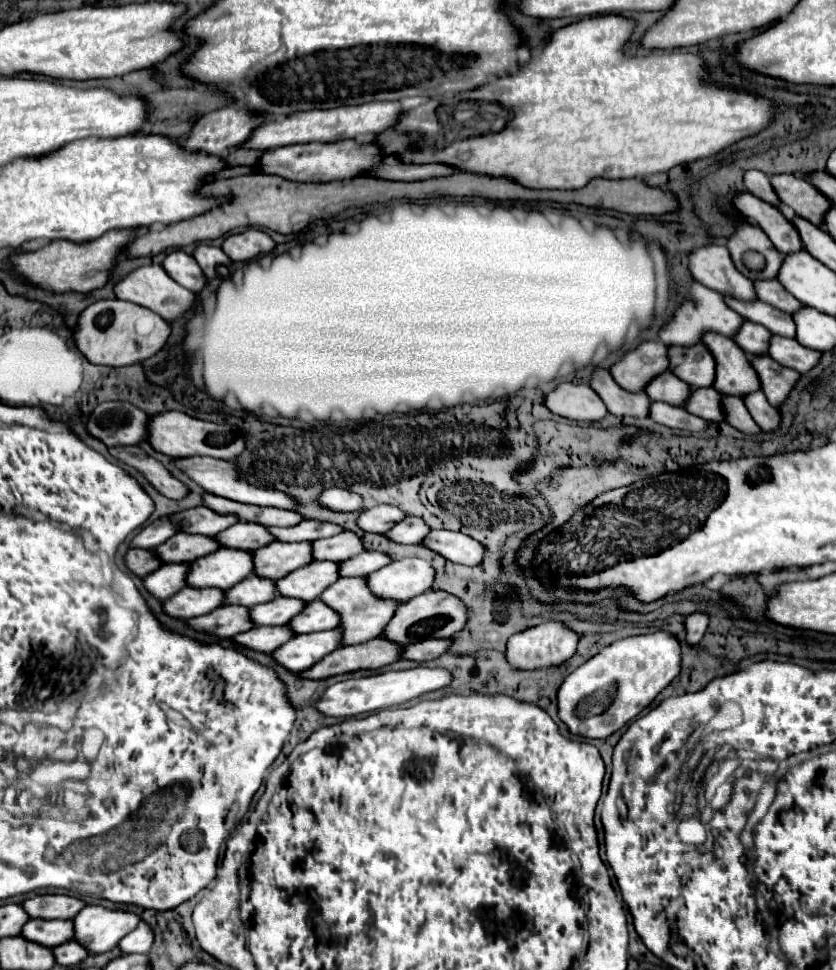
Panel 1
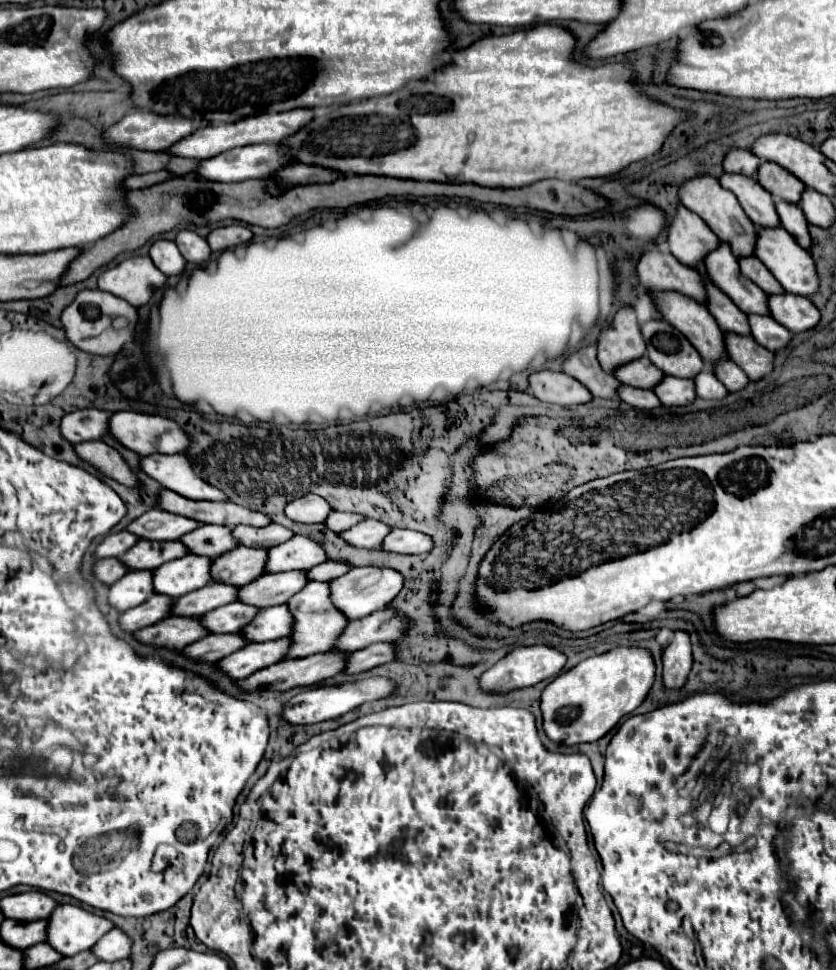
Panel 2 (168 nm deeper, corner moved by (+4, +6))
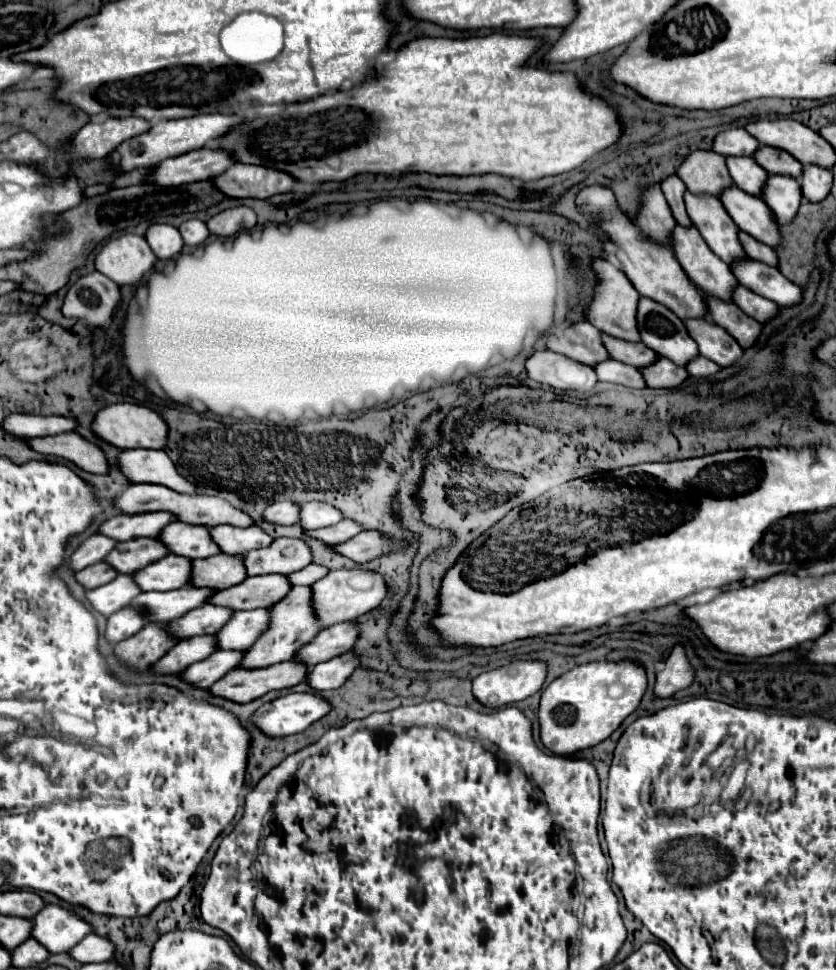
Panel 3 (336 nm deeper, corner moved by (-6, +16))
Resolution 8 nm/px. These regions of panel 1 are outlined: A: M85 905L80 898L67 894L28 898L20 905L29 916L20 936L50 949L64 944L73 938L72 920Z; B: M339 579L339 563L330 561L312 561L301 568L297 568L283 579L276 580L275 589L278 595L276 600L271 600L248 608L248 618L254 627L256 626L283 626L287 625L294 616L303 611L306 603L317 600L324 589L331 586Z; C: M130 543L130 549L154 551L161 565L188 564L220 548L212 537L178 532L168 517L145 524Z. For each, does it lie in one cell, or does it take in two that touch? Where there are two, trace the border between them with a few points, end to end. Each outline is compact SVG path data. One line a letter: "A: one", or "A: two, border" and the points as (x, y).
A: two, border (29, 919), (69, 919), (71, 921)
B: two, border (278, 597), (295, 597), (302, 599), (305, 603)
C: two, border (177, 530), (165, 541), (153, 550)

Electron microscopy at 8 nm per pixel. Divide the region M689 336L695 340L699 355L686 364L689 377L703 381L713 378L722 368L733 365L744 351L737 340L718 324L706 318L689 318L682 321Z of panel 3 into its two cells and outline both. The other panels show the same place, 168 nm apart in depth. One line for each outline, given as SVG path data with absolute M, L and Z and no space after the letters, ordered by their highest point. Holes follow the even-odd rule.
M709 317L689 318L682 322L697 343L699 355L709 358L721 368L731 366L742 358L744 351L737 340Z
M701 355L692 357L692 360L689 360L684 368L689 373L689 377L700 381L713 378L716 373L722 370L718 364Z

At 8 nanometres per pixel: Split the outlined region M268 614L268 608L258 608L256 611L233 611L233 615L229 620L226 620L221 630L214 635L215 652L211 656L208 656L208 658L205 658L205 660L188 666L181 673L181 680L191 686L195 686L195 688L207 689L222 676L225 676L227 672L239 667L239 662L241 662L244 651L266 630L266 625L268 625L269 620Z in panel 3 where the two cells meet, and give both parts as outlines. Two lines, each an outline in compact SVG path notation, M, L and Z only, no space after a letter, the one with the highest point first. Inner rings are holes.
M258 608L256 611L233 611L233 615L214 635L216 649L245 651L266 630L268 614L268 608Z
M215 650L211 656L191 664L181 673L181 680L195 688L207 689L225 676L230 670L239 667L244 651Z

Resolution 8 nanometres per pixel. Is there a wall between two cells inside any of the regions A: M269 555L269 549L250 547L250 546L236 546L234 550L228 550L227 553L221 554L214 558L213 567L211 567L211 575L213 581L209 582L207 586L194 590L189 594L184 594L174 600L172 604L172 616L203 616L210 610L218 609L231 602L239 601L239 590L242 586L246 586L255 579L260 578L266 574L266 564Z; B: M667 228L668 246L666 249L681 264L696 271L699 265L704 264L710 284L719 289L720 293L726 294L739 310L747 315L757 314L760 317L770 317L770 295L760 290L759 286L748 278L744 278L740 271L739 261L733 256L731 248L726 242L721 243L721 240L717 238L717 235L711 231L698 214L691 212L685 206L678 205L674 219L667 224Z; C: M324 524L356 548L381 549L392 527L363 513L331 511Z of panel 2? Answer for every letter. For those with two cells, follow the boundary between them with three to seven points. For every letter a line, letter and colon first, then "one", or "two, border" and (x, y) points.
A: two, border (213, 581), (232, 582), (240, 588)
B: two, border (722, 243), (703, 260), (703, 263)
C: two, border (368, 519), (353, 525), (339, 532)

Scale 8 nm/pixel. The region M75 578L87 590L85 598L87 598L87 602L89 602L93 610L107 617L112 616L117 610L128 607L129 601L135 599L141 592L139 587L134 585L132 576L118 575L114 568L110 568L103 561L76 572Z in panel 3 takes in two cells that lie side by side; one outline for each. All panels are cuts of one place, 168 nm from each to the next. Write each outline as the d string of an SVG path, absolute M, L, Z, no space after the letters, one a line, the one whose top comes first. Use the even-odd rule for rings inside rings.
M102 561L76 572L75 578L85 590L92 590L111 582L117 575L118 573L114 571L114 568L110 568Z
M117 575L104 586L87 590L85 598L95 612L103 616L112 616L117 610L128 607L129 601L135 599L141 590L134 585L130 575Z

